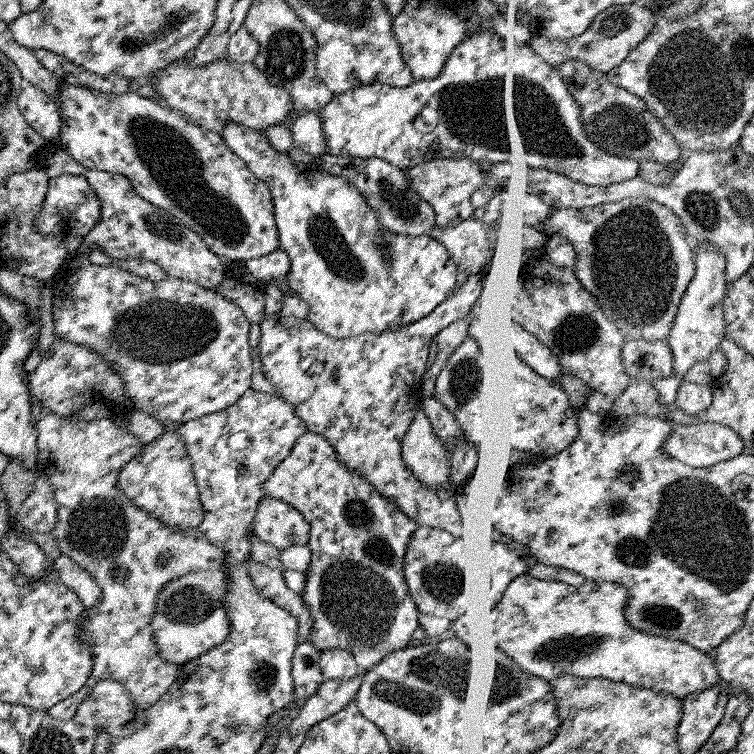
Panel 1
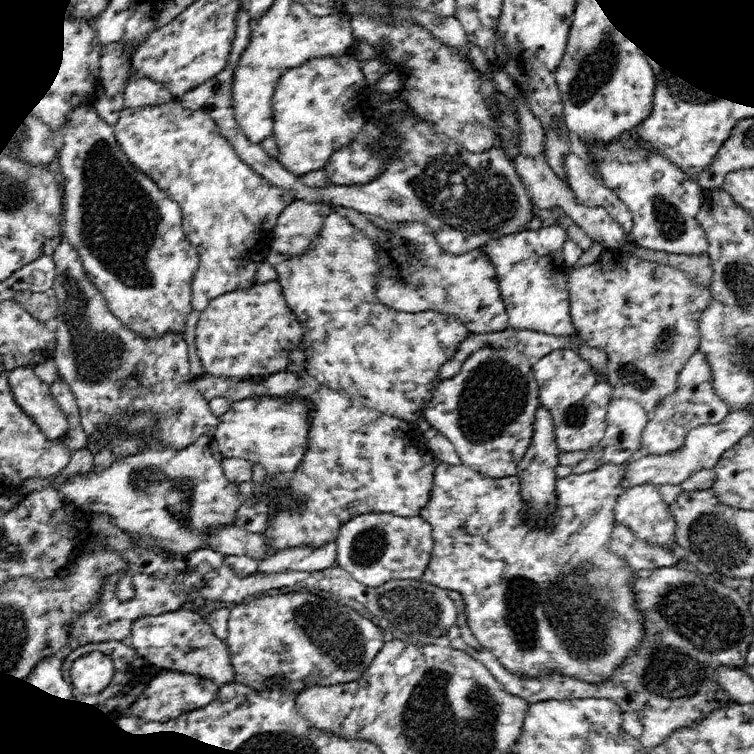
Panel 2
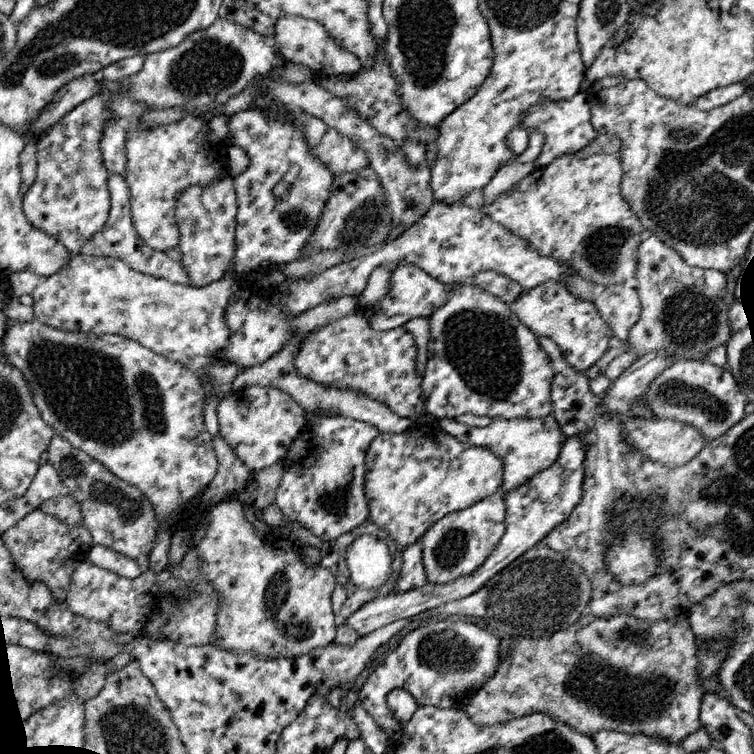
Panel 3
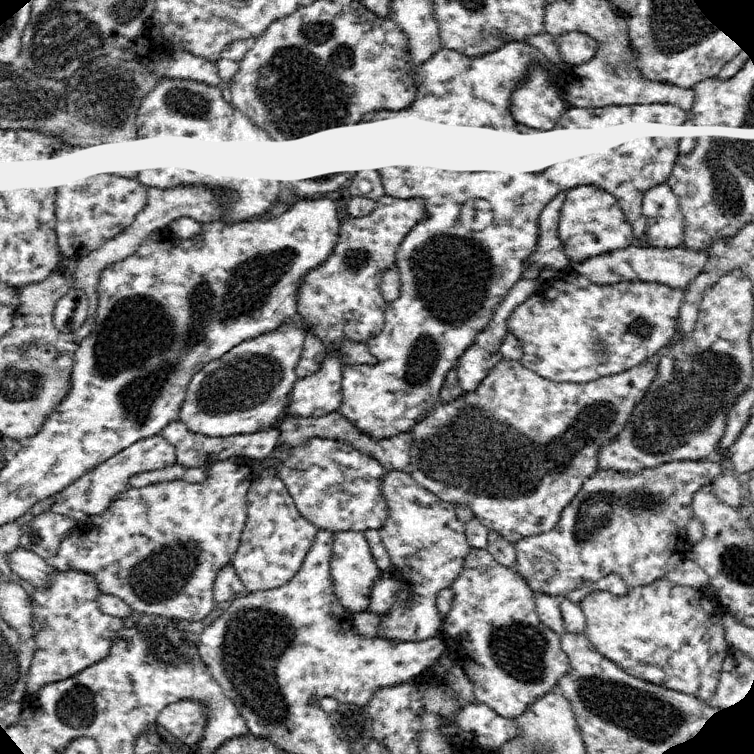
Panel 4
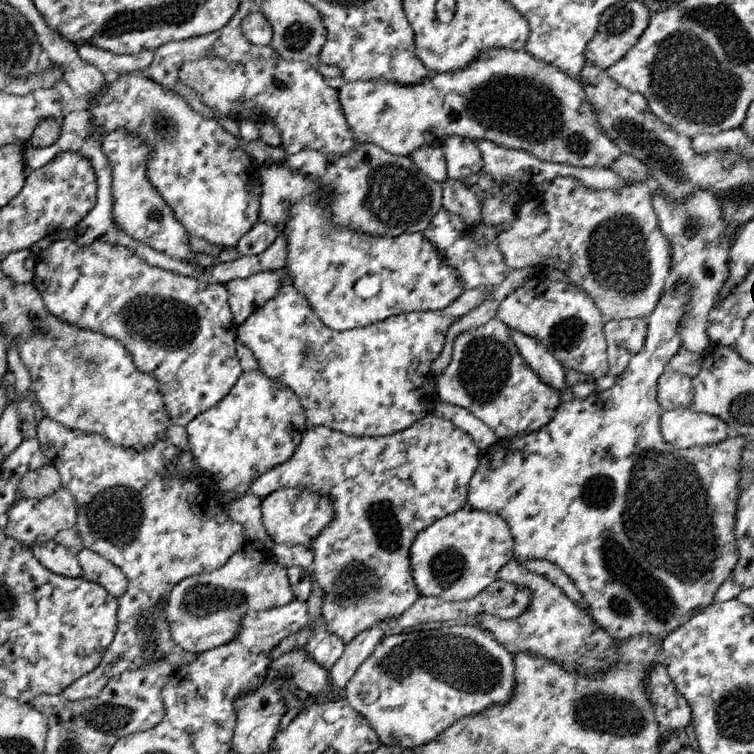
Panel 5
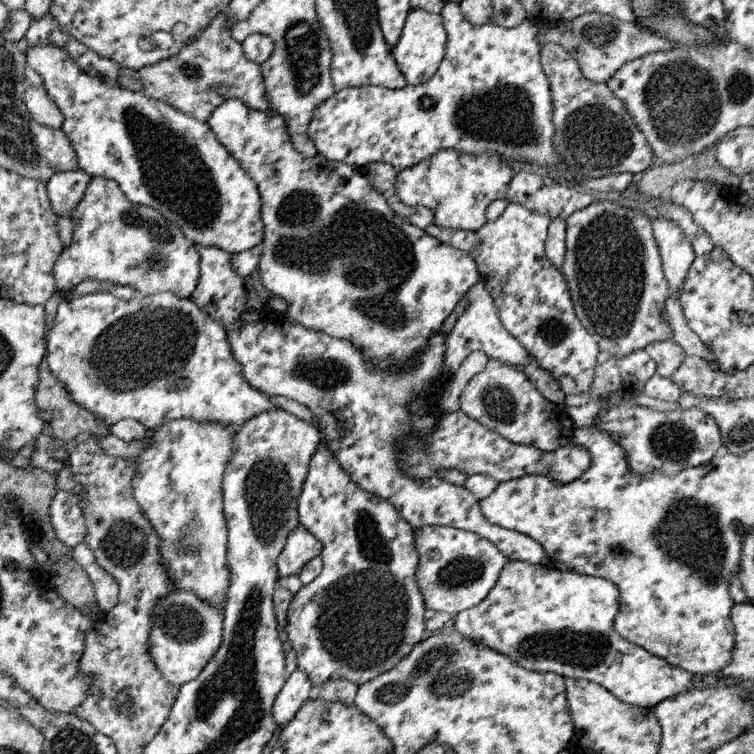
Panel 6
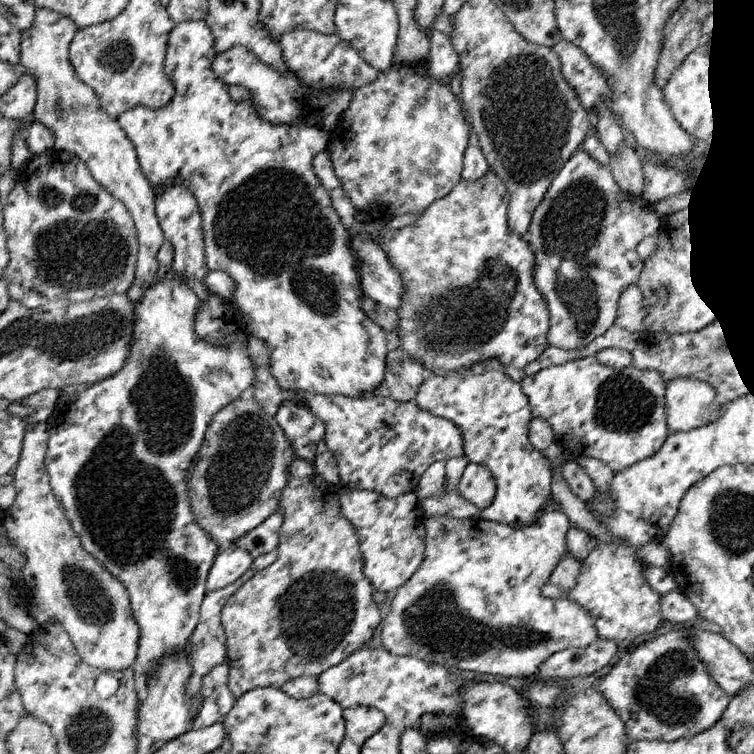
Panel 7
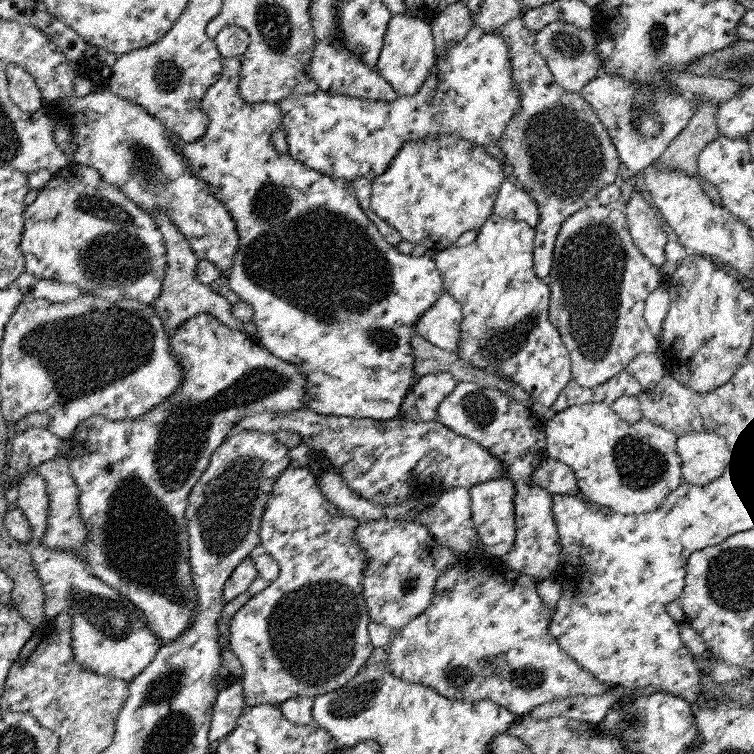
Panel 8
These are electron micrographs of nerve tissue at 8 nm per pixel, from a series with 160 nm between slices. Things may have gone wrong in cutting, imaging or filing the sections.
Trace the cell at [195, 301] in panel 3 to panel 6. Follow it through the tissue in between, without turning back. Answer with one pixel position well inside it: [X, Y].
[162, 360]

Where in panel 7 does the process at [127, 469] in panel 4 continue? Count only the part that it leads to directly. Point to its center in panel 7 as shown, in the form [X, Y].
[233, 563]

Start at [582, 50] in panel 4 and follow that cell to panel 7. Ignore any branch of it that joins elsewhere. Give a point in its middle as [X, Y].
[190, 4]

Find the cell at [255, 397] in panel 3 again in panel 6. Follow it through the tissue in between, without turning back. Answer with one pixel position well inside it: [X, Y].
[218, 725]

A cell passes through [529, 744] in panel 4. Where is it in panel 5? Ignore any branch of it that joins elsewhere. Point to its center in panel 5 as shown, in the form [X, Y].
[752, 399]

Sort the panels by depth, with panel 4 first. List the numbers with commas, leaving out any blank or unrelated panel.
4, 7, 8, 6, 1, 5, 2, 3

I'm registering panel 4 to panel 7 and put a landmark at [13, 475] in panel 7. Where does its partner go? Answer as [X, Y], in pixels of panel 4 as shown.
[94, 239]

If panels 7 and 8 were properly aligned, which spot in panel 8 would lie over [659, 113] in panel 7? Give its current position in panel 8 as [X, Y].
[681, 174]

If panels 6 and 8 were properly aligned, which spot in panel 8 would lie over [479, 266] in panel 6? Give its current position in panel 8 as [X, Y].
[455, 281]

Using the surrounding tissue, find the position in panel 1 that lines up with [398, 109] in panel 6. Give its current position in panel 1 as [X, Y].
[396, 108]

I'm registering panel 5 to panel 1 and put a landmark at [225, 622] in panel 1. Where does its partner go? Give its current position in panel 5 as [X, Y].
[219, 622]

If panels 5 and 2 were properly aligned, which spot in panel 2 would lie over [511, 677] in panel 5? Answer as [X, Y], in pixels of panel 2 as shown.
[375, 674]

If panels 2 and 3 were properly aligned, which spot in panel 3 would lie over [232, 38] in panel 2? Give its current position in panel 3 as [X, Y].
[94, 173]

